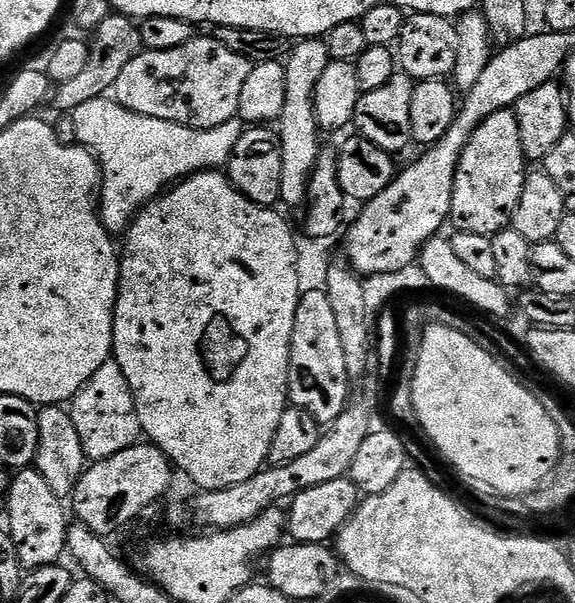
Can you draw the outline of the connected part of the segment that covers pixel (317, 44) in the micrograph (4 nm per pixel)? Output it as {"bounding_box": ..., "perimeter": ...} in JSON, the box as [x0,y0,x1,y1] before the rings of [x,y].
{"bounding_box":[279,38,330,208],"perimeter":[[[324,38],[300,40],[284,60],[287,93],[279,120],[279,138],[283,153],[281,203],[284,206],[300,208],[304,204],[309,182],[317,167],[317,159],[323,150],[323,132],[315,117],[315,85],[319,85],[319,77],[323,77],[323,69],[327,69],[330,62]]]}

